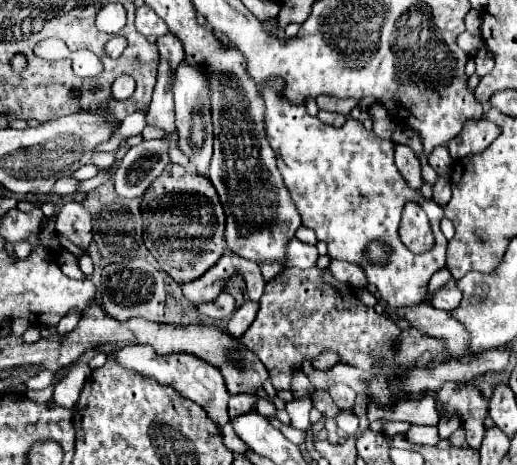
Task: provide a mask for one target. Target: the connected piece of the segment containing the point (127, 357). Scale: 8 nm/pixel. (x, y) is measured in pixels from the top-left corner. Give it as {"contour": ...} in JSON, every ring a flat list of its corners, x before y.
{"contour":[[125,345,117,353,113,353,113,359,115,359,115,363,119,363,127,369,133,369,135,373,139,373,143,377,153,377,161,385,173,387,185,399,195,401,197,405,201,405,205,409,205,413,209,415,209,419,215,425,223,427,229,421,229,413,227,413,229,393,225,389,225,381,223,381,221,373,217,373,217,369,209,367,209,363,205,363,197,357,189,357,187,353,171,353,165,357,157,357,157,353,153,353,153,349,149,349,149,345]]}

